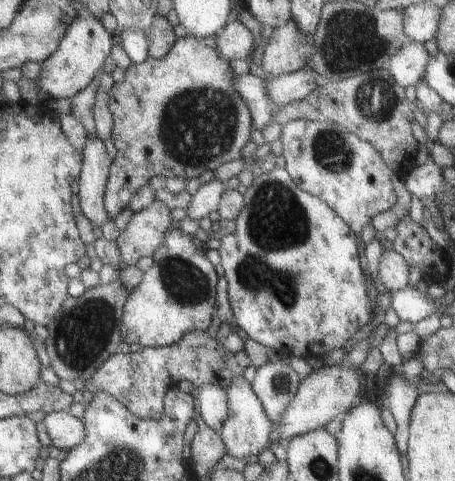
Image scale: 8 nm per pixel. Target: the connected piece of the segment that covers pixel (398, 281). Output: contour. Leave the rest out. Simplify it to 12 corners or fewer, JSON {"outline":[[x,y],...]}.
{"outline":[[386,249],[380,280],[389,290],[410,286],[410,267],[400,252]]}

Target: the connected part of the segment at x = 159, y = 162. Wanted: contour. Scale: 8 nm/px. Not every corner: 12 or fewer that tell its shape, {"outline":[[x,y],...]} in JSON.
{"outline":[[217,36],[110,93],[112,219],[157,177],[242,158],[255,117]]}

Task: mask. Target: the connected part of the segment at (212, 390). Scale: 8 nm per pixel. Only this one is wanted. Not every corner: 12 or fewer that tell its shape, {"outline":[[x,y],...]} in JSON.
{"outline":[[210,382],[199,389],[200,414],[222,432],[231,418],[228,388]]}

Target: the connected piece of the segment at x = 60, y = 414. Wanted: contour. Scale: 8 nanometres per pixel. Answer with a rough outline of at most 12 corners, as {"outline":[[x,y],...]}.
{"outline":[[54,411],[45,425],[53,446],[74,450],[88,436],[84,420]]}

